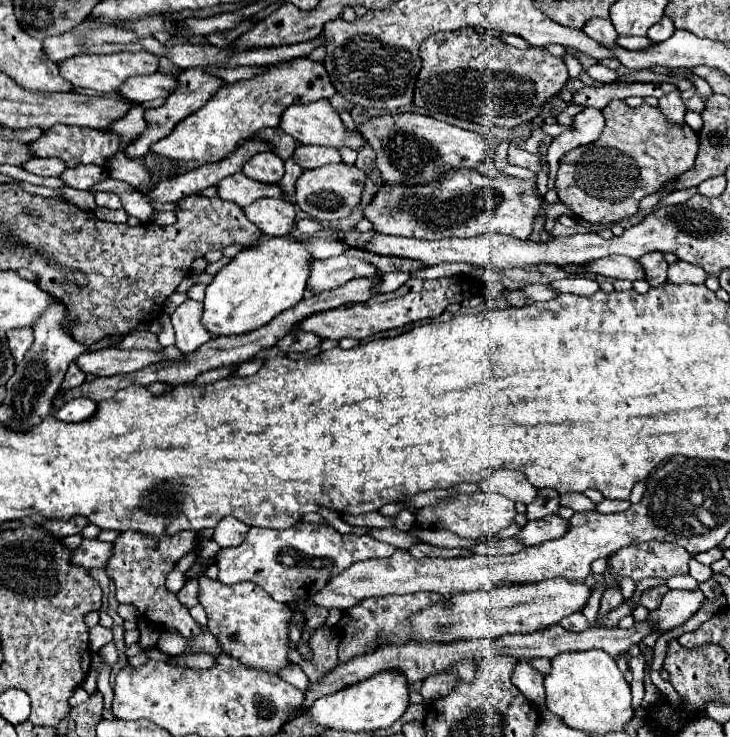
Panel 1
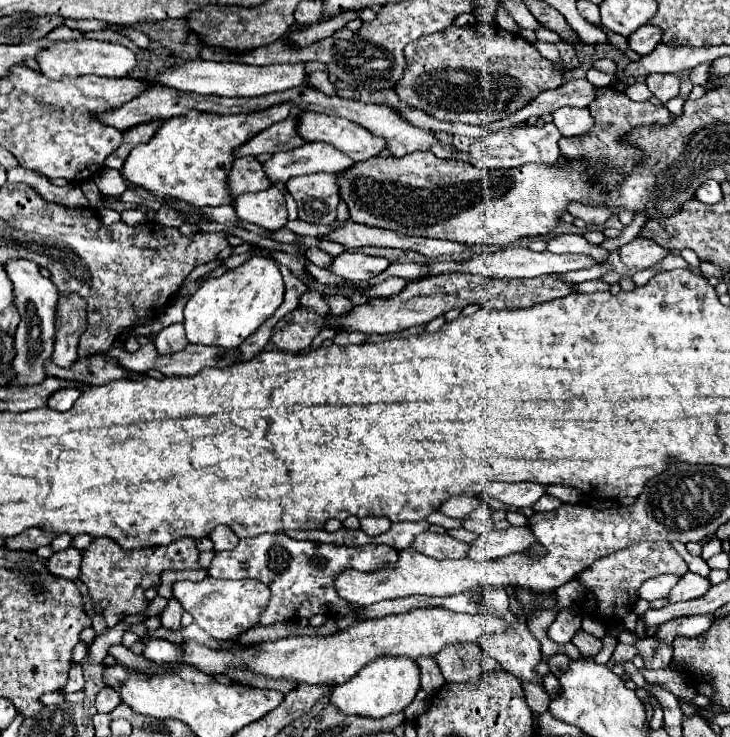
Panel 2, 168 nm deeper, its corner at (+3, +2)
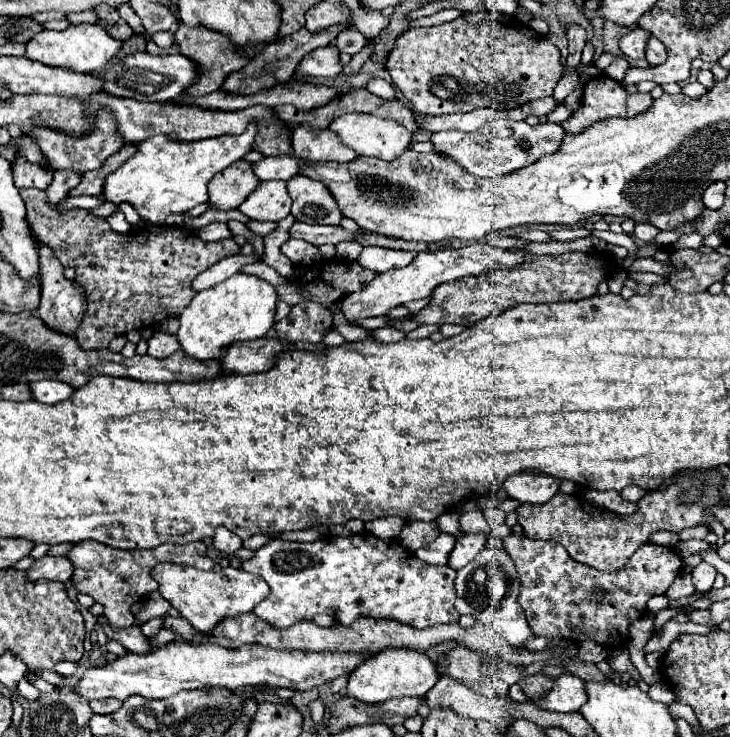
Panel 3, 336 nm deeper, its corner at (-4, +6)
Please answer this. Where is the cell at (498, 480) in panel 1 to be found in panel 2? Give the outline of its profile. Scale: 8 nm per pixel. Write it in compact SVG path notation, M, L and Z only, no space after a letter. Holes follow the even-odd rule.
M488 482L484 486L484 492L492 498L500 500L506 506L514 508L526 508L532 506L540 496L546 494L546 488L532 482L518 482L518 484L506 484L506 482Z

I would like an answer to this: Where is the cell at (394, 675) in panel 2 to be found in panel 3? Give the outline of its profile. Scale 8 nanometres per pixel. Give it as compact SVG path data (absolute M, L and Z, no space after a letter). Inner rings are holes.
M385 648L379 654L369 656L361 666L357 666L351 672L347 692L349 696L367 704L385 702L389 698L405 698L405 696L423 698L437 684L437 680L439 680L437 666L427 654L409 648Z

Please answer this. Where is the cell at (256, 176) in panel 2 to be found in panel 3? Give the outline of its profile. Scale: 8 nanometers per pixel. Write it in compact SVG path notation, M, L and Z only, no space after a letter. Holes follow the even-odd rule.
M237 160L227 166L221 174L217 174L209 182L209 206L215 210L233 210L239 208L241 202L255 190L259 184L257 176L251 170L251 164L245 160Z

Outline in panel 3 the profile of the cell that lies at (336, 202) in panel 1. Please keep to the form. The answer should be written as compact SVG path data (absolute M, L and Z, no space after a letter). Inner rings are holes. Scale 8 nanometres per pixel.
M293 176L287 182L289 196L293 200L291 214L305 224L329 224L337 226L341 222L341 212L335 198L329 194L321 182L313 182L303 176Z

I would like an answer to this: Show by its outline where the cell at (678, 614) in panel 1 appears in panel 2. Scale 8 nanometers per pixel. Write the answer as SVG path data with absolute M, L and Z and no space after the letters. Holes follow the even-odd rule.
M688 572L688 574L682 576L680 582L670 590L668 602L682 602L682 600L700 598L702 594L706 594L708 588L710 588L708 578L702 578L702 576L694 574L694 572Z

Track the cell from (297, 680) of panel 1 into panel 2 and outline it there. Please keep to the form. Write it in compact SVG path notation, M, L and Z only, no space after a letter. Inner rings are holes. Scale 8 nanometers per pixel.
M152 638L146 644L142 654L154 662L176 662L178 660L178 644L162 640L162 638Z

